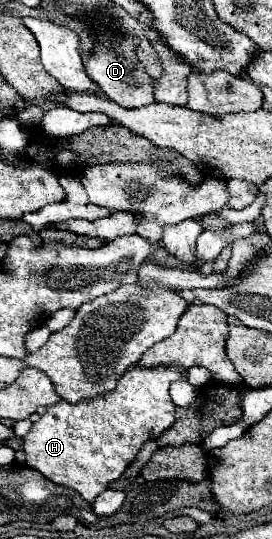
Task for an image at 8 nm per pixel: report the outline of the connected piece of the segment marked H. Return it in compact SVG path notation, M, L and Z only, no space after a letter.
M131 367L117 383L117 387L105 395L95 399L85 399L79 403L59 401L45 409L41 419L33 423L31 431L23 437L23 451L27 455L25 463L37 469L49 481L75 489L85 501L93 503L99 493L103 493L109 483L117 481L121 473L133 463L143 443L157 439L167 427L171 427L175 419L175 405L169 397L169 385L181 377L187 377L187 371L169 369L169 367L153 367L153 369L139 369Z

